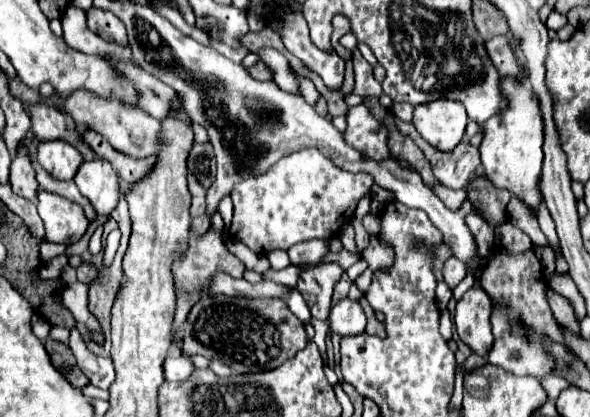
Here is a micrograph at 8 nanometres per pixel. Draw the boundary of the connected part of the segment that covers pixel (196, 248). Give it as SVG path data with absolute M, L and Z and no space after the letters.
M216 213L214 215L214 221L212 221L212 227L206 231L206 235L200 235L200 237L192 237L192 229L188 231L188 249L176 259L176 265L172 267L172 273L174 273L174 281L176 281L176 317L174 317L174 329L178 335L182 333L182 323L186 319L186 313L192 309L192 303L196 303L196 299L200 297L200 293L206 289L210 277L216 273L216 271L224 271L224 273L230 273L232 277L242 277L244 273L244 263L232 255L228 251L228 247L224 245L224 239L222 239L222 217Z

